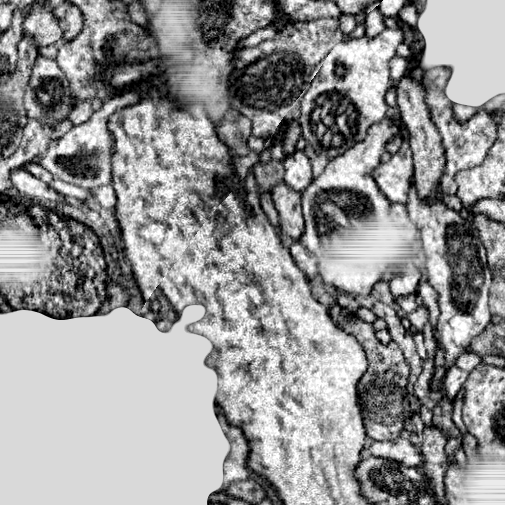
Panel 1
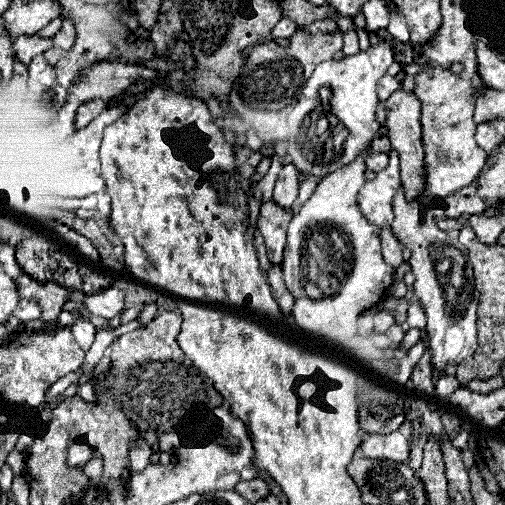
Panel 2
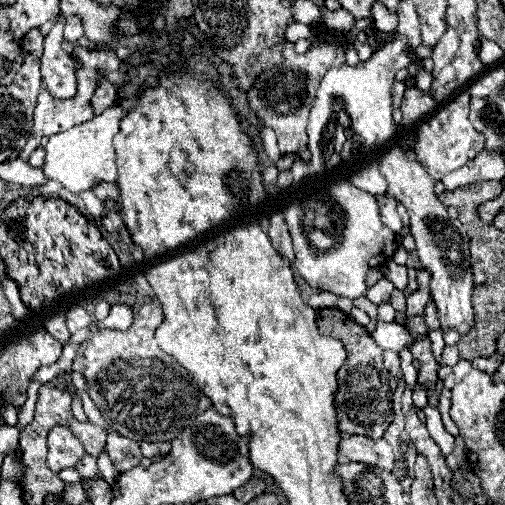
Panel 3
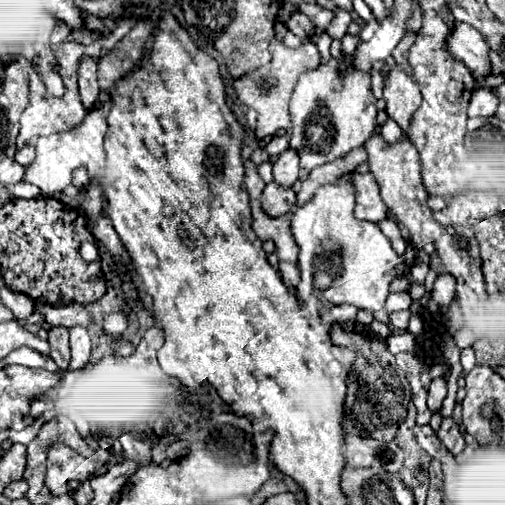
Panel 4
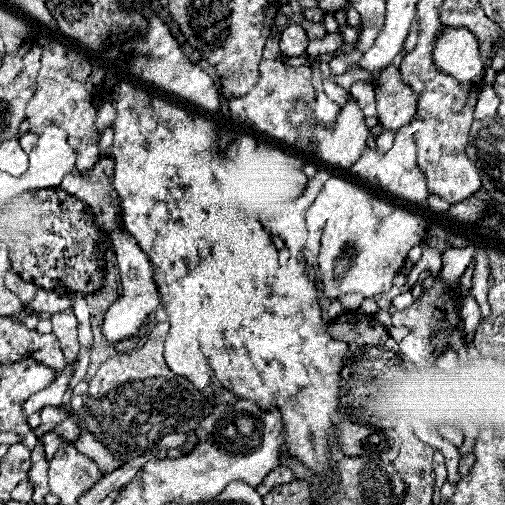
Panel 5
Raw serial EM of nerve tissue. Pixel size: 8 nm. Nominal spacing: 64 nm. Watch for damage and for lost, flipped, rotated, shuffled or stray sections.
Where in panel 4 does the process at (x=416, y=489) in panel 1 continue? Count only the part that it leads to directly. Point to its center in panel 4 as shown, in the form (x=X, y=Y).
(x=377, y=500)

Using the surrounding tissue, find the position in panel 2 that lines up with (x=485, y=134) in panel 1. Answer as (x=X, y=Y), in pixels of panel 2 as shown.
(x=474, y=152)

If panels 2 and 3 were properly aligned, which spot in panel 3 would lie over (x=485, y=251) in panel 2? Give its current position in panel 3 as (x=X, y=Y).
(x=483, y=229)

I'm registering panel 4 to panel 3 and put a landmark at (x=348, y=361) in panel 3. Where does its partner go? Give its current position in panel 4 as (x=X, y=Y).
(x=363, y=367)

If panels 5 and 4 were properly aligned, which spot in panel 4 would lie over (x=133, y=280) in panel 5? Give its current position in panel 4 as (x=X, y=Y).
(x=126, y=288)

